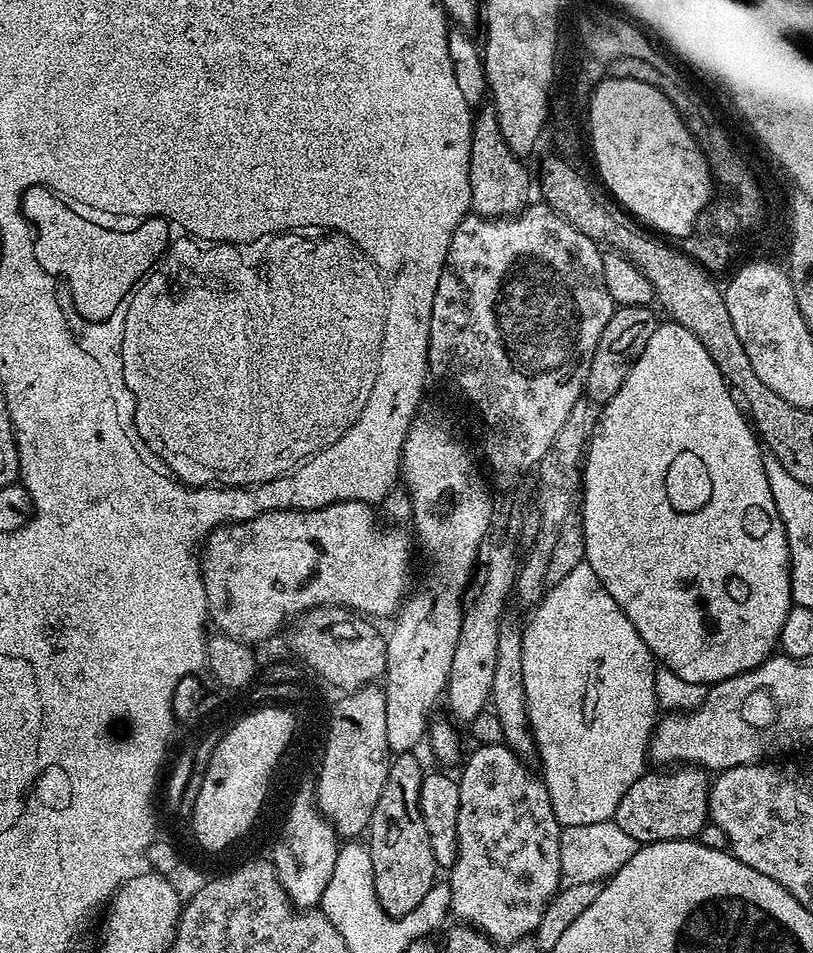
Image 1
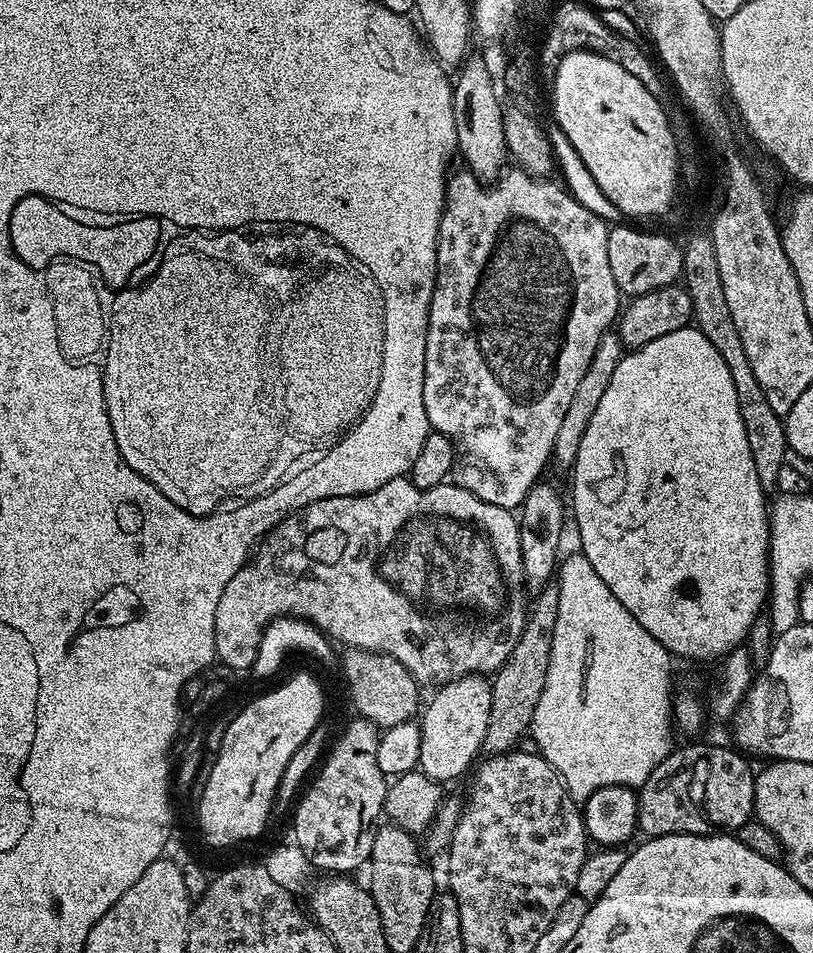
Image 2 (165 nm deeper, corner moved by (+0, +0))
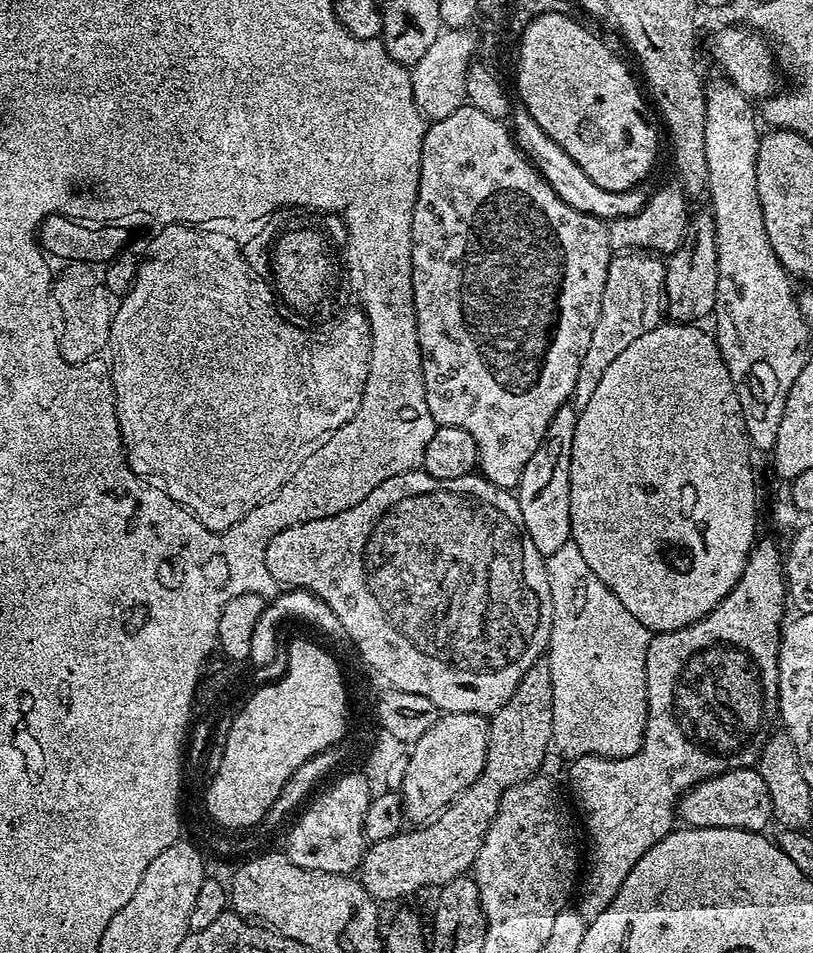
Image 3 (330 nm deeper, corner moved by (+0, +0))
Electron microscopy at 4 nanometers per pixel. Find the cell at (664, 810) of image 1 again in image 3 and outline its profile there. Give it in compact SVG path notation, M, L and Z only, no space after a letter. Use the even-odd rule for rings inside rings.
M755 767L735 768L694 785L681 796L678 816L689 828L733 828L758 833L774 820L770 792Z

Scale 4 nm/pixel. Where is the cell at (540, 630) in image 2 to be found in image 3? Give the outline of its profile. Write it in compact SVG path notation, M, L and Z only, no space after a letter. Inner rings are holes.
M547 659L537 660L518 682L518 690L488 720L488 749L482 774L449 802L425 828L401 830L394 838L368 844L360 859L358 879L369 896L377 902L400 900L423 888L439 889L451 879L465 875L478 858L478 850L490 830L490 822L498 814L502 794L523 780L531 780L544 764L548 748L553 747L554 686Z

